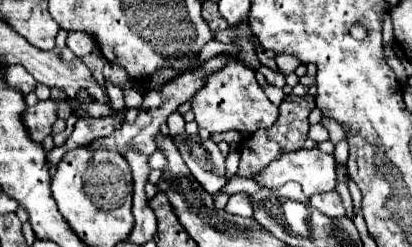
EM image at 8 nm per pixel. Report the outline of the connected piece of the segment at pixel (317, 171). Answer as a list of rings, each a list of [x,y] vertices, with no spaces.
[[[298,150],[282,154],[270,162],[256,178],[260,186],[278,188],[286,182],[298,182],[306,196],[336,190],[336,164],[334,158],[318,150]]]

